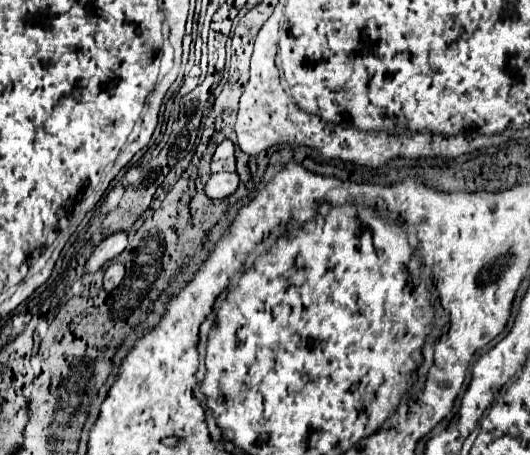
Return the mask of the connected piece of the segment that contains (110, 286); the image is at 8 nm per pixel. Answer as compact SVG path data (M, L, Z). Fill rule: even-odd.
M113 262L113 264L109 264L109 268L105 270L105 278L103 278L103 288L105 288L107 292L115 290L115 288L117 288L117 286L121 284L123 276L125 276L125 266L123 266L121 262Z

